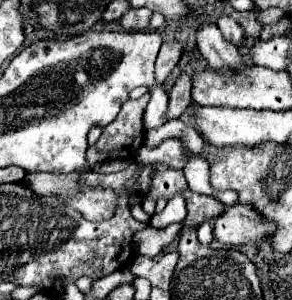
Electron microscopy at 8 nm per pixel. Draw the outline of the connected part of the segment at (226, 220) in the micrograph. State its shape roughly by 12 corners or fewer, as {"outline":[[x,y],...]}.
{"outline":[[249,205],[227,207],[213,221],[225,247],[255,243],[273,225]]}

